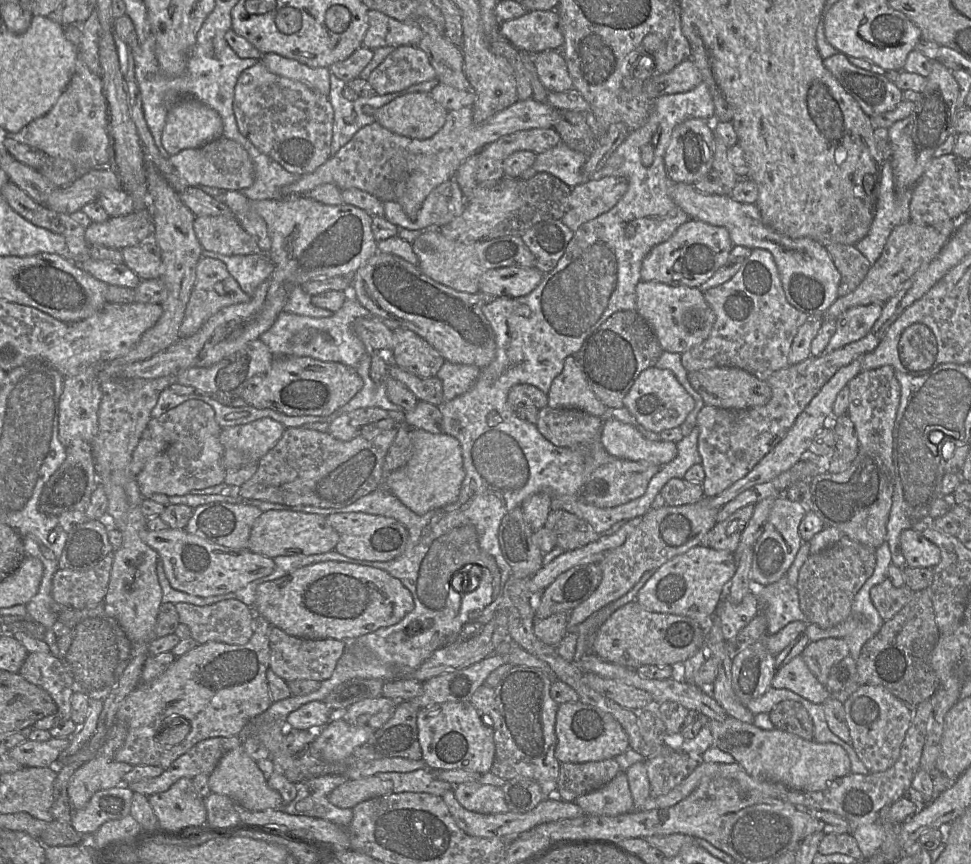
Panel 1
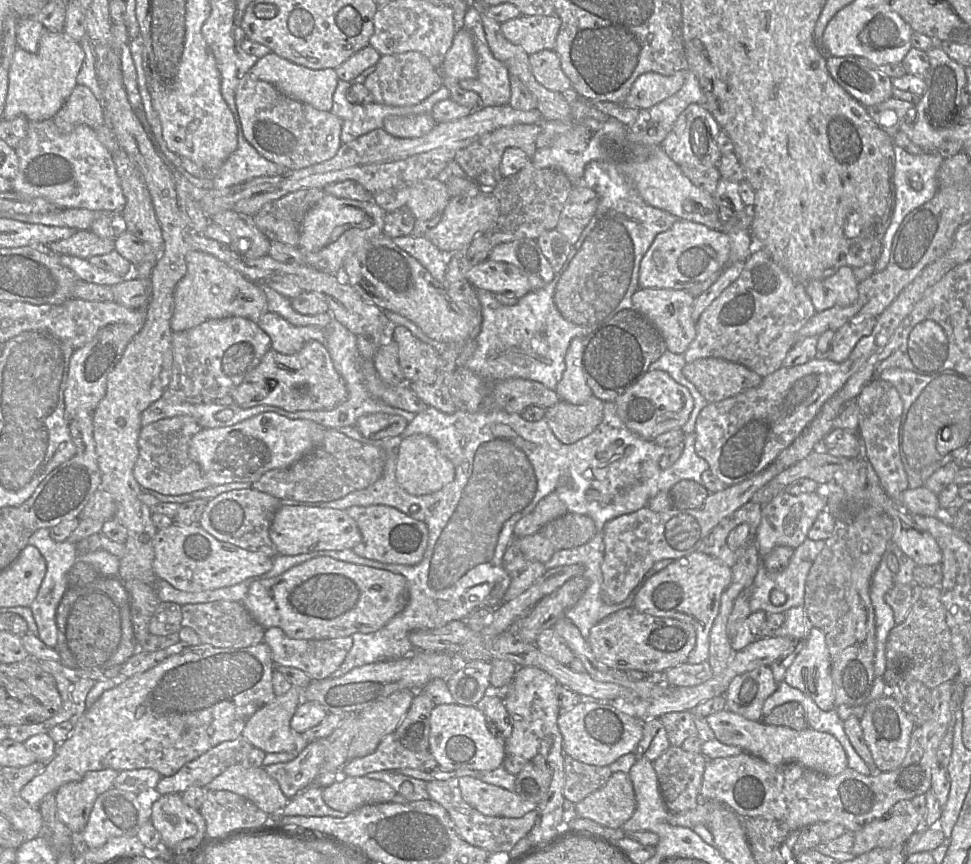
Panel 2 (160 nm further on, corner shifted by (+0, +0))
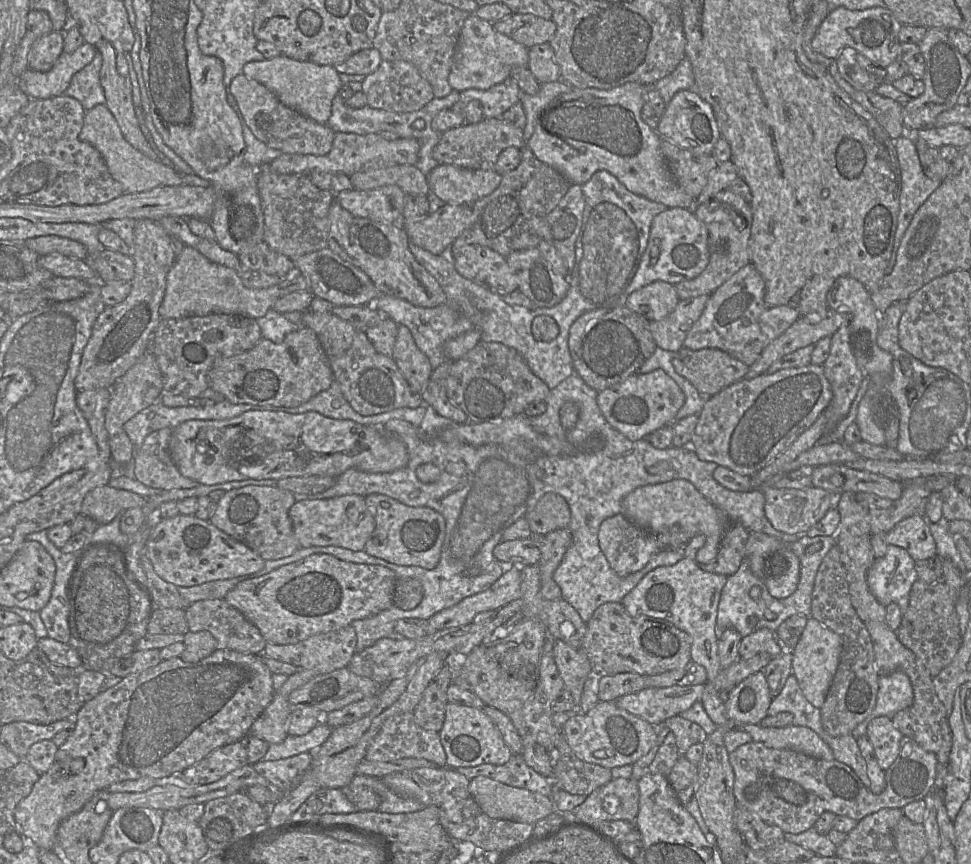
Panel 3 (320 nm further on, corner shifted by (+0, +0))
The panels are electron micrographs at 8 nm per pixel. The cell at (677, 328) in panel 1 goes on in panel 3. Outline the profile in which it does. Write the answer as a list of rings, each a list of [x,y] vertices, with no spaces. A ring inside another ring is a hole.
[[[654,281],[630,294],[624,306],[637,312],[649,321],[666,318],[680,301],[673,284]]]

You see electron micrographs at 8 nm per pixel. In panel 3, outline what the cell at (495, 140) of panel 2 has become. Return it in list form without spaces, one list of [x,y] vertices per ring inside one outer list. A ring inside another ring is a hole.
[[[485,118],[476,124],[464,124],[440,135],[438,144],[433,149],[433,158],[441,164],[454,165],[471,170],[495,171],[498,157],[509,147],[519,150],[527,146],[524,131],[502,118]]]

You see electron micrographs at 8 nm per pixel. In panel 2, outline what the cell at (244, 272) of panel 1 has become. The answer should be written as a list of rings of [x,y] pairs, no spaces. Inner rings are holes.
[[[259,283],[267,298],[267,311],[279,314],[295,326],[318,326],[326,328],[332,318],[329,312],[317,315],[303,315],[296,312],[289,298],[278,293],[269,286]]]

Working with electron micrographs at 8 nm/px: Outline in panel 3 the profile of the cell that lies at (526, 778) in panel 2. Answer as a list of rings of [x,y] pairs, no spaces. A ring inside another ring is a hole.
[[[521,619],[494,638],[476,646],[467,656],[459,675],[452,683],[477,695],[485,705],[495,707],[506,714],[515,726],[522,741],[522,757],[537,773],[552,778],[553,758],[538,744],[524,719],[523,707],[533,696],[537,684],[538,666],[548,634],[546,626],[533,619]]]

